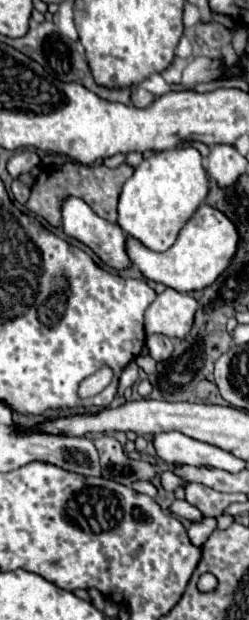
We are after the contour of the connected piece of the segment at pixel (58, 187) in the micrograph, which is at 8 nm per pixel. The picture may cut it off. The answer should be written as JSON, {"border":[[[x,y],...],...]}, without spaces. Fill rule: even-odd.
{"border":[[[68,162],[64,166],[48,166],[38,174],[36,182],[32,184],[32,194],[26,202],[26,208],[56,228],[62,222],[62,202],[68,196],[76,196],[76,198],[82,198],[100,218],[114,224],[116,216],[118,216],[116,202],[120,196],[120,188],[130,178],[132,172],[134,172],[134,168],[128,164],[120,164],[118,168],[108,168],[104,164],[84,166],[84,164],[76,164],[76,162]]]}

